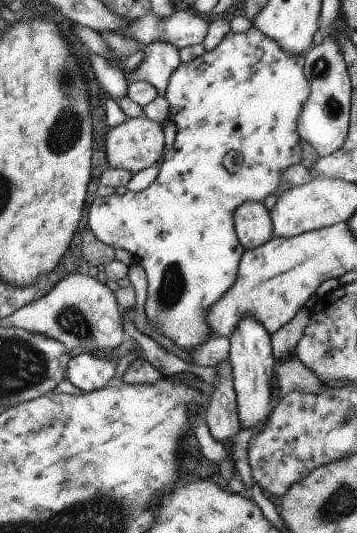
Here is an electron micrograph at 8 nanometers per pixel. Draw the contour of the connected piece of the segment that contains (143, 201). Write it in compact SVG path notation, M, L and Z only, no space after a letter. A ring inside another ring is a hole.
M252 26L241 33L234 33L231 30L224 36L224 40L210 52L195 59L180 63L180 66L174 70L164 98L169 104L168 119L172 120L176 126L176 137L173 148L166 152L163 159L160 160L159 174L143 192L135 193L128 191L126 194L114 193L108 196L96 196L88 210L88 228L94 236L102 244L113 246L115 249L128 249L133 253L135 261L139 261L146 272L146 302L144 302L144 314L148 318L149 327L158 332L160 336L168 338L178 350L190 354L194 352L198 346L206 344L210 340L210 324L208 324L208 312L210 308L226 294L226 292L235 284L235 280L239 276L239 263L242 262L243 245L240 244L238 234L235 232L235 212L239 210L244 202L259 202L264 204L265 199L270 195L277 196L280 188L282 173L290 166L300 164L303 159L302 138L300 138L299 122L300 112L304 110L304 102L310 96L311 85L308 84L307 74L304 73L304 65L306 64L306 55L292 56L286 54L280 44L276 44L276 40L272 40L270 36L266 36L264 32L260 32L258 28Z

